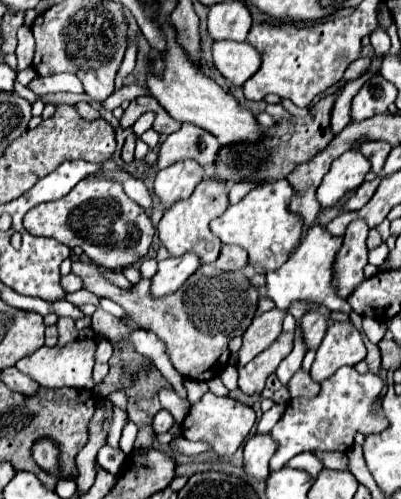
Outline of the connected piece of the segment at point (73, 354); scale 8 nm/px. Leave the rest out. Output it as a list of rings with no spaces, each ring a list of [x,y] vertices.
[[[72,341],[68,345],[60,347],[40,347],[34,355],[22,357],[16,363],[16,369],[24,375],[30,375],[40,387],[48,389],[60,389],[60,387],[78,387],[78,389],[92,389],[92,367],[94,367],[94,341]]]

